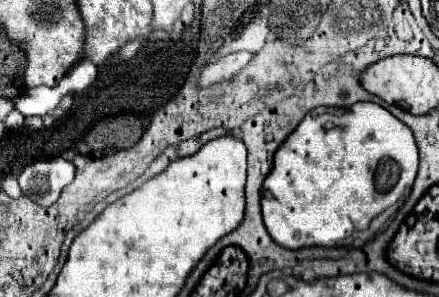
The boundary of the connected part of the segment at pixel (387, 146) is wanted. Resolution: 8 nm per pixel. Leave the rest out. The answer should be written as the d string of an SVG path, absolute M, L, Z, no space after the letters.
M355 103L341 115L307 115L277 149L271 169L273 173L269 173L263 183L261 207L265 227L273 241L287 249L341 247L351 241L357 231L365 231L379 213L399 203L399 199L411 189L417 167L419 151L411 137L411 129L377 103Z

